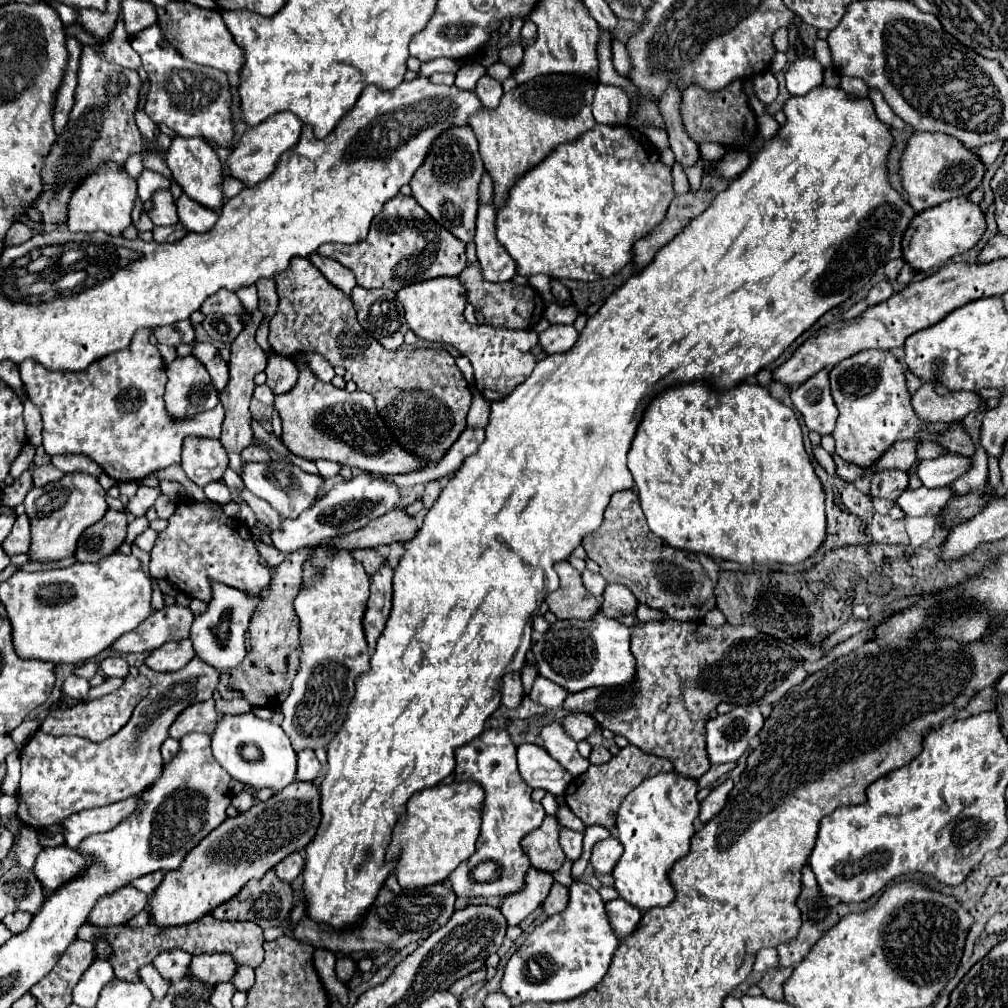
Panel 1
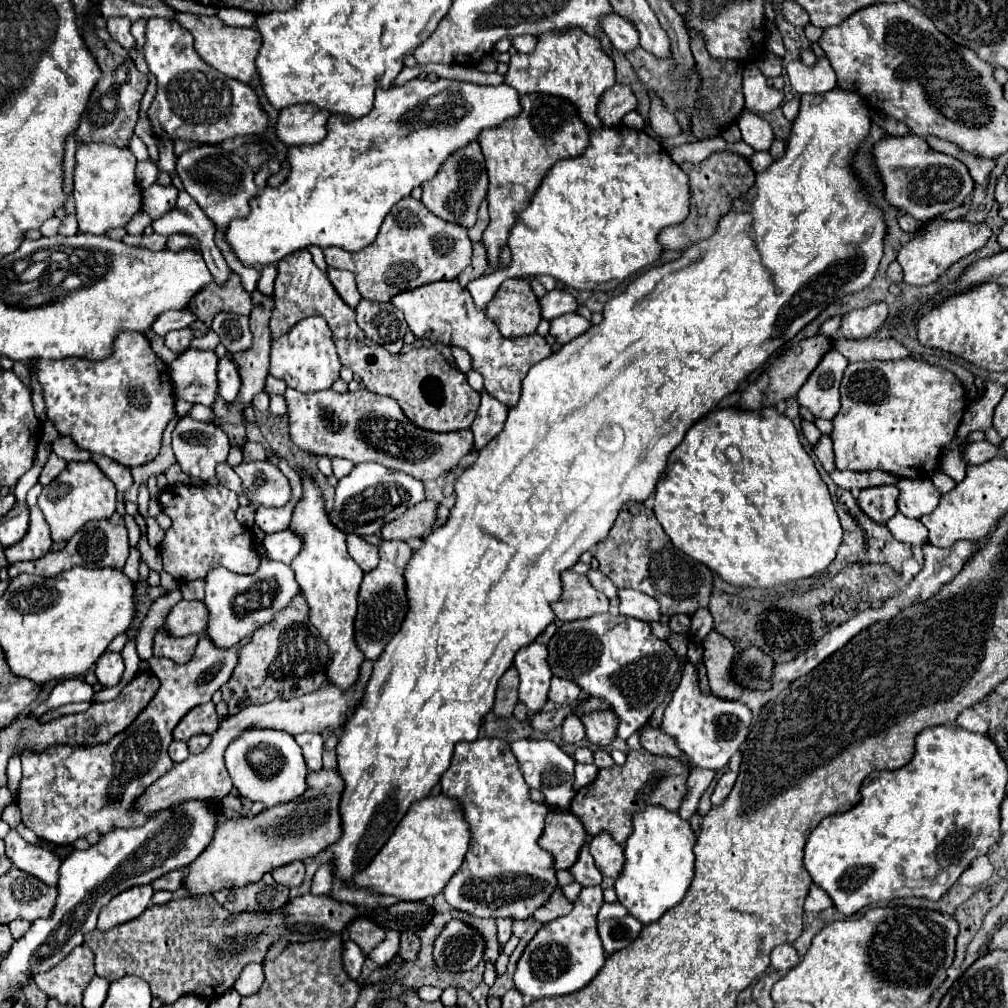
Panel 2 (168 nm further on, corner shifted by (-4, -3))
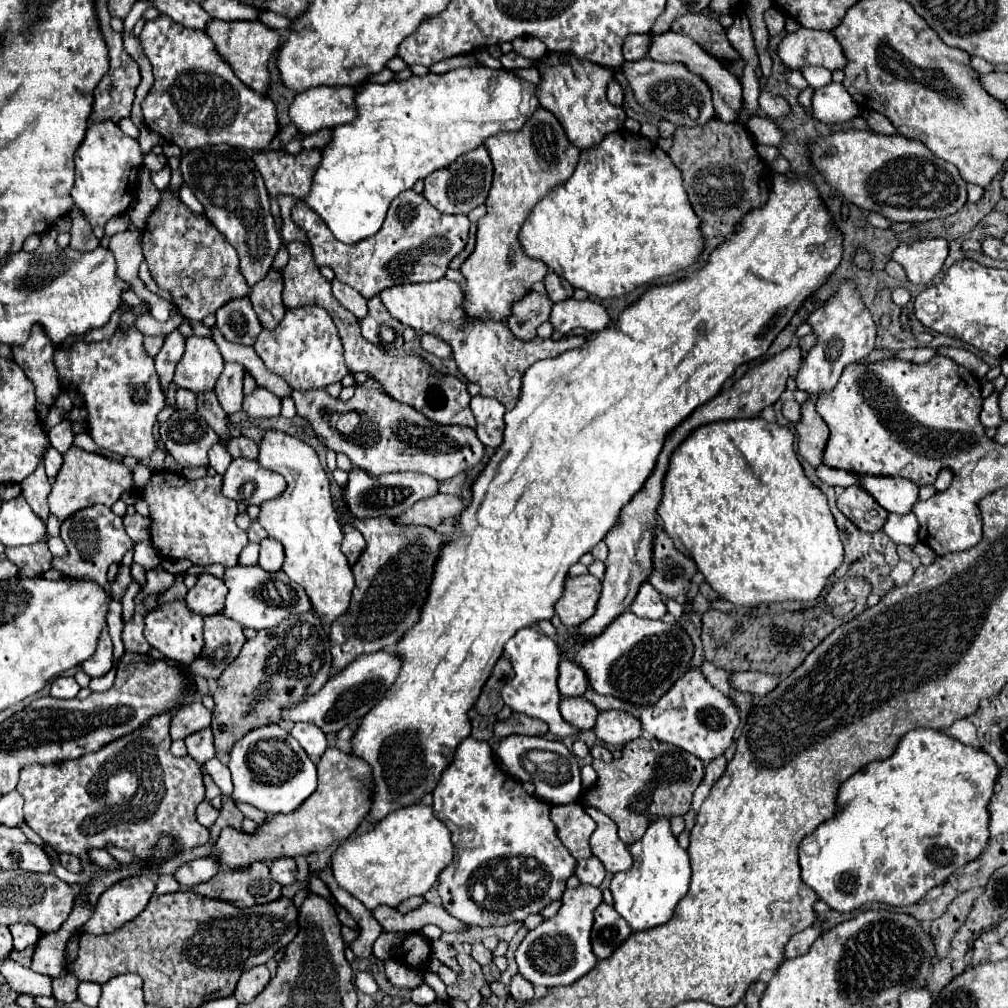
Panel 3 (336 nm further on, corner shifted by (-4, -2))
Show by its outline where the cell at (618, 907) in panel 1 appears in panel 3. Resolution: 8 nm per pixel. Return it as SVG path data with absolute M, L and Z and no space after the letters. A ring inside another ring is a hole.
M600 903L594 913L594 927L592 927L592 951L598 959L610 957L628 937L632 929L628 923L616 913L612 905Z

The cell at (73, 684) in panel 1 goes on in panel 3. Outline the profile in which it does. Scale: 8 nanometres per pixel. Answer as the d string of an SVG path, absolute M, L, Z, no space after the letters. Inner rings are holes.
M56 677L52 683L52 697L58 699L74 699L80 691L80 685L74 681L74 677Z

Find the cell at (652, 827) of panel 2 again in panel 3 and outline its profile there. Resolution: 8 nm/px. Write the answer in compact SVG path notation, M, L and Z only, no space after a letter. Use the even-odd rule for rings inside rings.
M668 819L654 821L638 843L630 845L634 867L622 875L614 875L610 891L614 897L614 909L626 919L628 927L638 931L648 931L668 923L674 915L678 901L686 895L690 883L690 861L688 853L678 845L678 839L670 831Z

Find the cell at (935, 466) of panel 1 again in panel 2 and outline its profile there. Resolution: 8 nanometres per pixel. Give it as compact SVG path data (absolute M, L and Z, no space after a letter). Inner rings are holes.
M982 440L982 442L974 442L974 444L968 444L966 450L962 452L962 460L966 466L978 466L978 464L984 464L992 458L1000 456L1000 448L992 446L990 442Z

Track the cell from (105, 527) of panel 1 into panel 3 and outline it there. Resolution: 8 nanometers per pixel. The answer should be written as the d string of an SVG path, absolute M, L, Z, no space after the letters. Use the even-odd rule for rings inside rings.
M90 505L90 507L84 507L80 511L72 513L66 521L62 521L60 535L70 553L62 559L58 559L58 557L52 559L52 567L70 577L92 579L92 581L100 583L100 587L108 587L106 571L108 571L110 563L120 563L124 553L134 547L132 539L124 531L122 517L114 515L110 511L110 507L104 507L104 505Z

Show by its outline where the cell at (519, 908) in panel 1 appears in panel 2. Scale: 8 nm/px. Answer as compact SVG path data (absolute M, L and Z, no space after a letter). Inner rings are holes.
M504 918L504 920L496 920L496 924L498 924L498 942L506 944L510 940L510 936L512 936L512 924L514 924L514 920Z

